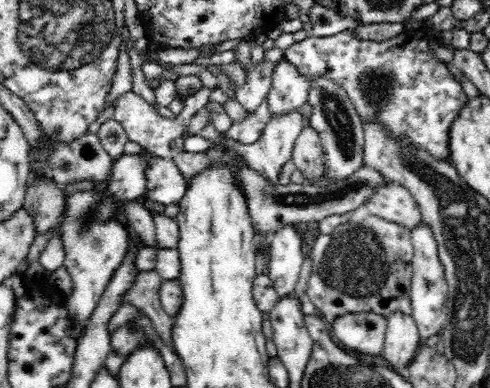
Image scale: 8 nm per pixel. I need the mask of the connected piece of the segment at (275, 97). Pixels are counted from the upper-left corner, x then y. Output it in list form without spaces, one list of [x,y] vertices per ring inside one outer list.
[[[286,58],[273,68],[272,86],[267,94],[270,117],[294,109],[300,109],[307,101],[310,79]]]

